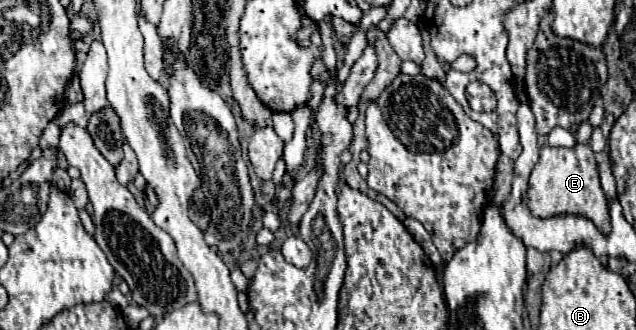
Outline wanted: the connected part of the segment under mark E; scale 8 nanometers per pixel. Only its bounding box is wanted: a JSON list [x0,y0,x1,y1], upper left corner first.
[528,144,610,236]

